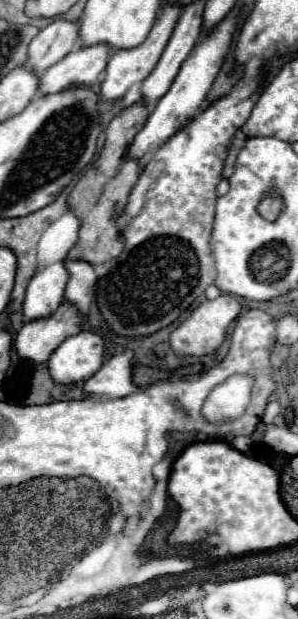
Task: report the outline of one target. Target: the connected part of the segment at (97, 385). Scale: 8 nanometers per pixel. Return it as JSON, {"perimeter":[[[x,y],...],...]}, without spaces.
{"perimeter":[[[131,348],[123,350],[121,354],[115,354],[99,368],[99,372],[95,372],[85,382],[83,390],[89,394],[109,396],[109,398],[121,398],[121,396],[129,396],[133,392],[143,392],[145,388],[141,388],[133,382],[131,360],[133,360]]]}

